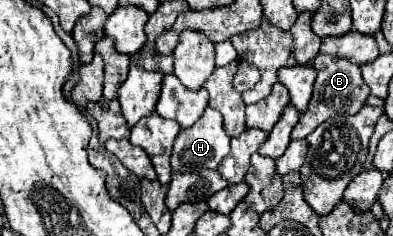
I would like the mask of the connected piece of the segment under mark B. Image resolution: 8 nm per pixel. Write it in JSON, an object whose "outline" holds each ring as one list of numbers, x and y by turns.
{"outline":[[319,53,315,59,313,59,313,67,317,69,317,81,315,81,315,89,313,89,313,97,309,101,309,107,305,113,301,113,299,117,299,123,293,127,293,133,291,133,291,139,305,139,309,133,315,131,315,127,319,123,323,123,325,119,329,117,339,117,339,115,355,115,363,105,367,95,369,95,369,87,363,83,363,77,361,77,361,71,359,71,359,65,351,63,351,61,345,61,345,59,339,59,335,55,325,55,325,53]]}

